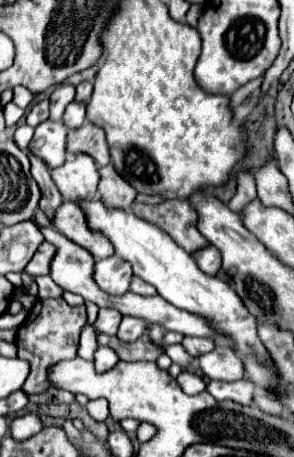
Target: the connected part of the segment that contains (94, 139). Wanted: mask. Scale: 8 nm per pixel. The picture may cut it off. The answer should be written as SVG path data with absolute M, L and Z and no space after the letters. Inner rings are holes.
M85 121L79 129L69 131L67 135L67 151L69 153L89 153L99 167L109 165L109 147L105 145L105 131L91 121Z

